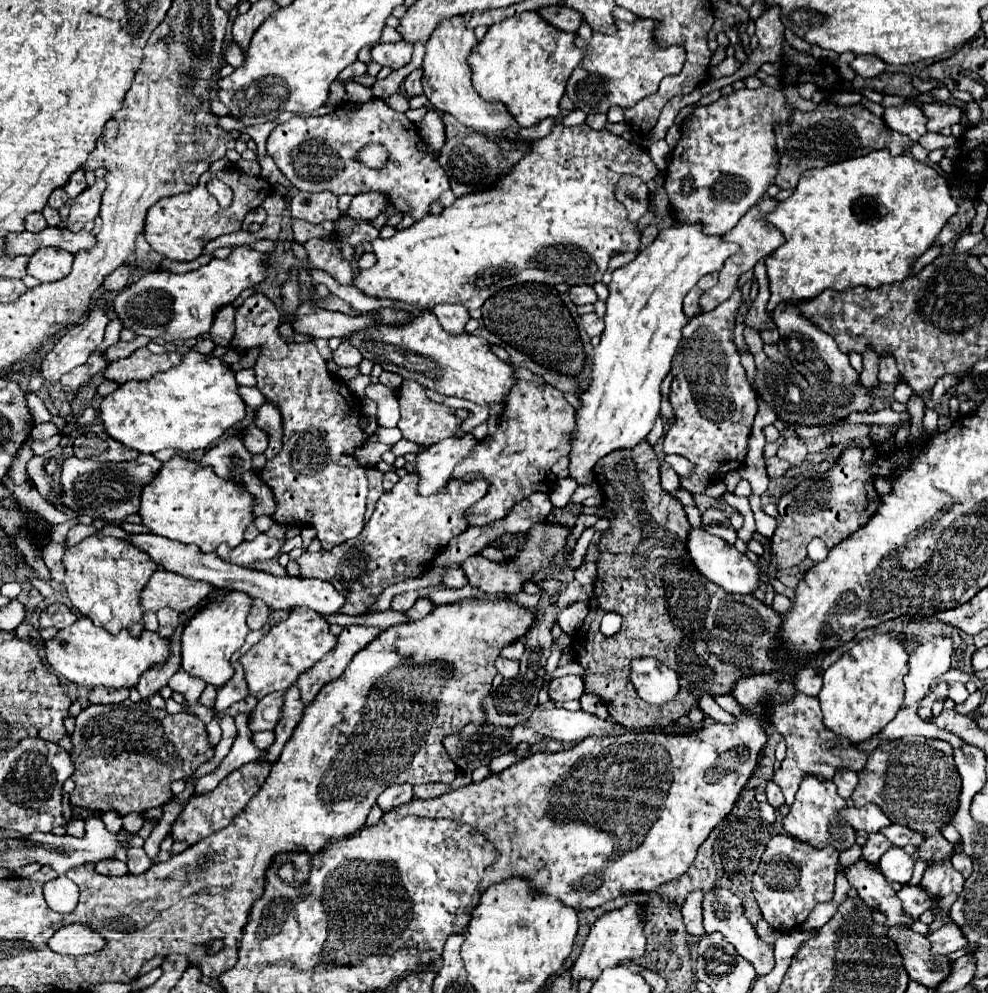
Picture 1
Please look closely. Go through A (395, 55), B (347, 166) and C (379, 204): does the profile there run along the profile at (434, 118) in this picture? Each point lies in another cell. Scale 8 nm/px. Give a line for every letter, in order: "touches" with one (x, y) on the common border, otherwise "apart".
A: apart
B: touches (424, 140)
C: apart

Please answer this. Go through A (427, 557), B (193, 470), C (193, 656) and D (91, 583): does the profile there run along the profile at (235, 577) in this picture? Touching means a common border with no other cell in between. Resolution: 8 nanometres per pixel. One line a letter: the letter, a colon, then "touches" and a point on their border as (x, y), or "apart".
A: touches (332, 585)
B: touches (182, 542)
C: touches (240, 591)
D: touches (144, 551)

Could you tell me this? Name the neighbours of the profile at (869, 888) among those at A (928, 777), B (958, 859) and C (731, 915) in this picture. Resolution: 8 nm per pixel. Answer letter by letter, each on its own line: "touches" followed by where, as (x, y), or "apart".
A: apart
B: apart
C: apart

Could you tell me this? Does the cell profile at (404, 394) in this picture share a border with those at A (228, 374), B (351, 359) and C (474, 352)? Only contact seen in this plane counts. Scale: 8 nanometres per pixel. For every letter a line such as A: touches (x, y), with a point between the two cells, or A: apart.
A: apart
B: apart
C: touches (417, 382)

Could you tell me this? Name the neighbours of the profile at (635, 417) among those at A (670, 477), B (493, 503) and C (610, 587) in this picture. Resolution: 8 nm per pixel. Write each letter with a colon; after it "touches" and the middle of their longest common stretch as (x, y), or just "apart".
A: apart
B: touches (574, 432)
C: touches (610, 452)

